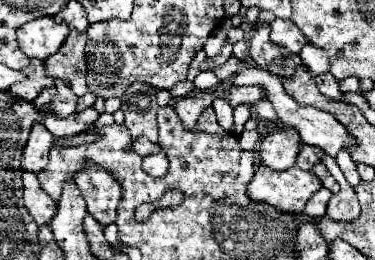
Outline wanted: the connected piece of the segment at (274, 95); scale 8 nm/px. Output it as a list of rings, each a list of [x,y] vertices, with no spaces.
[[[245,66],[241,72],[237,72],[233,76],[233,84],[235,86],[261,86],[261,90],[265,92],[265,98],[273,104],[277,118],[285,124],[285,126],[295,126],[299,130],[299,136],[303,142],[309,142],[313,146],[323,148],[329,156],[337,156],[337,152],[341,148],[345,148],[349,142],[357,142],[353,140],[353,136],[349,136],[349,130],[345,126],[341,126],[341,122],[337,122],[337,118],[333,118],[331,114],[317,110],[313,106],[303,106],[297,104],[297,100],[293,100],[293,96],[289,96],[281,84],[281,78],[277,78],[275,74],[269,74],[257,66]]]

